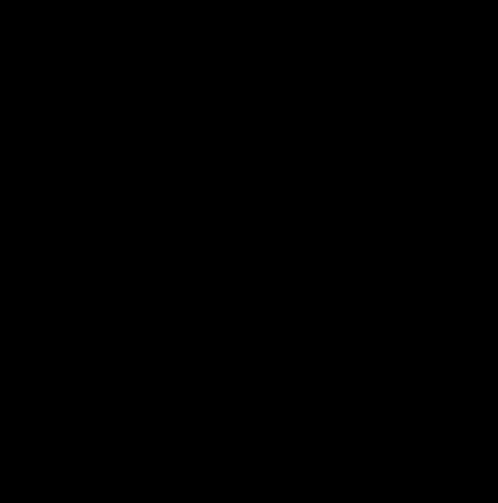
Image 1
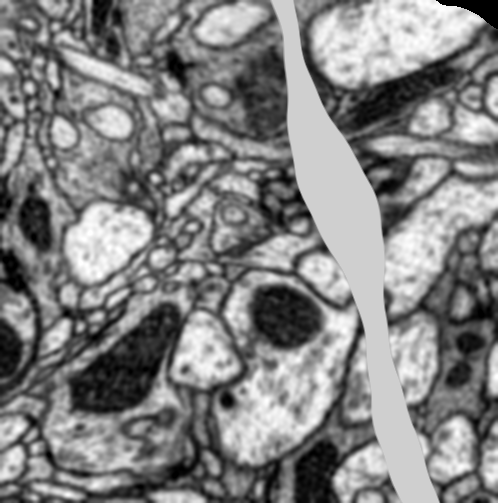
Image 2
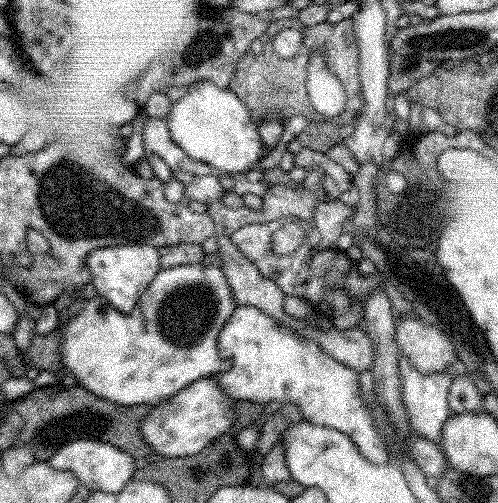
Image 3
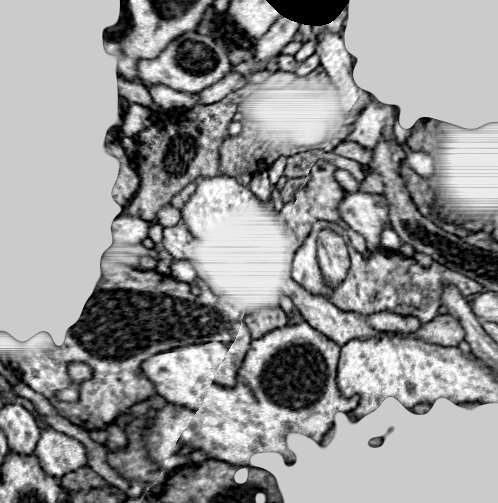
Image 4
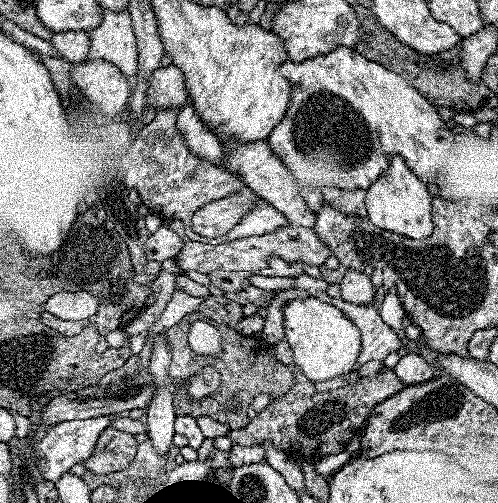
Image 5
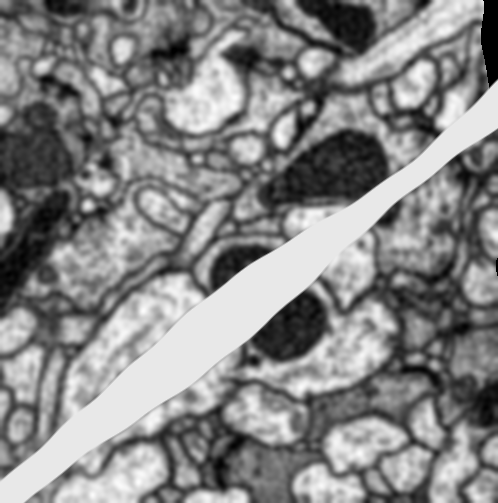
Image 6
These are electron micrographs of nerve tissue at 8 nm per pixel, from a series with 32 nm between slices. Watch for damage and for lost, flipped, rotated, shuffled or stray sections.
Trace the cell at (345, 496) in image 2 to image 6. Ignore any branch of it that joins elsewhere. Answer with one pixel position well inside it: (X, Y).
(349, 445)

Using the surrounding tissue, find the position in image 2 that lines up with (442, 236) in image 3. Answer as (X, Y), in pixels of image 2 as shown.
(330, 77)

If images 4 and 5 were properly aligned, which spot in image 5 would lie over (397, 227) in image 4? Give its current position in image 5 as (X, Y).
(144, 232)

